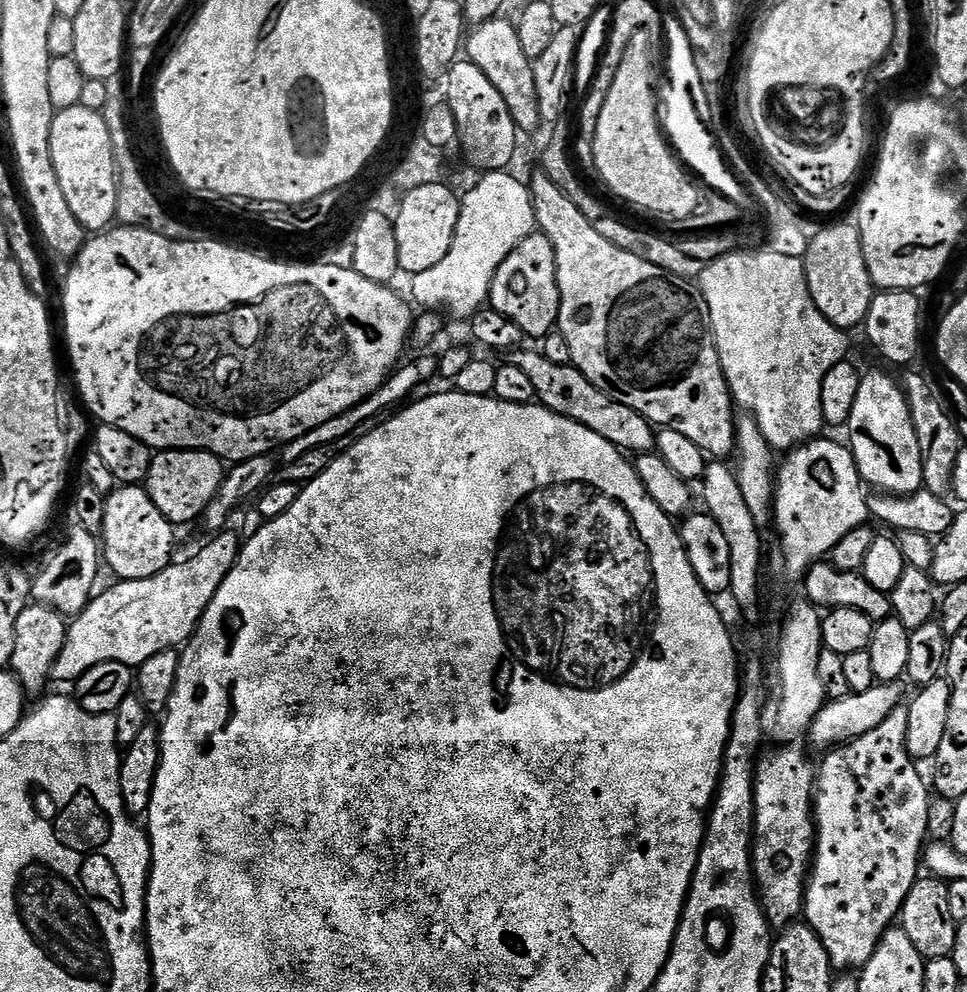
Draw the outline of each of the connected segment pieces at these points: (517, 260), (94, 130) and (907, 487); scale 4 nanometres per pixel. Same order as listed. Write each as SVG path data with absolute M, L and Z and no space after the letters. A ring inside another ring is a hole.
M537 230L528 236L504 261L494 276L494 282L490 286L488 304L498 314L510 318L518 330L524 332L525 337L536 339L536 342L543 341L557 327L560 318L560 291L558 290L558 278L556 277L556 259L554 258L554 246L550 246L550 238L546 238L543 232Z
M81 104L59 109L50 126L50 158L54 162L54 174L58 174L58 186L62 186L62 195L66 197L74 218L78 218L89 233L105 231L116 220L118 173L110 130L103 115L86 110Z
M865 371L860 378L860 385L858 386L858 398L854 398L854 410L850 410L850 418L846 425L846 443L849 448L852 449L852 456L856 460L856 468L860 472L860 479L865 485L871 486L873 489L879 490L884 494L891 494L893 496L911 496L912 493L921 491L924 488L924 479L922 478L922 450L920 449L920 443L918 442L918 434L914 430L914 422L912 421L912 415L908 409L908 400L904 396L904 389L892 376L887 376L884 372L867 372Z

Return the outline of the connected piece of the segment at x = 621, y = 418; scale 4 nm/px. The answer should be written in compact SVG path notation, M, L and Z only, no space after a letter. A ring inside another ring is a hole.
M540 350L524 351L511 353L510 363L518 366L518 370L523 370L530 378L536 391L536 400L543 407L586 426L586 430L594 430L594 434L606 438L606 442L625 454L652 454L657 451L657 429L645 416L638 414L638 410L630 410L630 406L614 402L610 394L602 394L602 390L598 390L598 386L594 386L594 382L590 382L590 378L586 378L586 374L582 374L572 364L550 362L550 358L546 358Z

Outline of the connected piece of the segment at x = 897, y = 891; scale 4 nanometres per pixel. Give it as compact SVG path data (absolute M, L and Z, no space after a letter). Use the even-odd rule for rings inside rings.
M907 707L896 708L874 730L862 734L856 740L849 740L833 747L832 752L821 764L818 764L818 771L814 776L814 823L816 826L816 843L814 845L814 863L810 868L808 883L804 889L804 911L803 919L815 930L822 946L828 955L828 961L832 963L833 969L837 973L844 974L849 970L863 969L864 965L870 962L876 947L880 945L880 939L893 927L894 921L899 917L900 909L904 907L904 900L910 894L910 890L915 886L918 877L922 872L922 853L929 839L927 828L927 812L930 801L930 788L920 777L917 761L912 759L908 752L908 747L904 741L906 726L908 725Z

